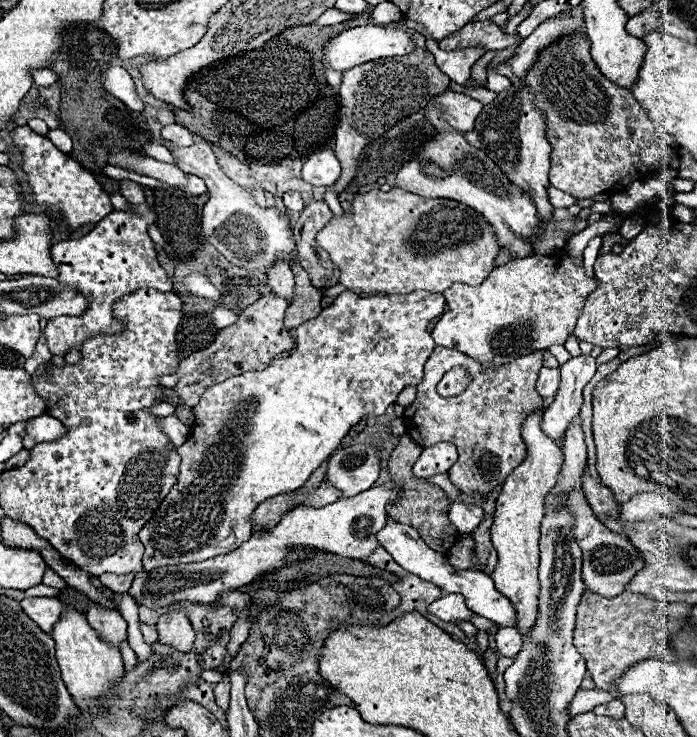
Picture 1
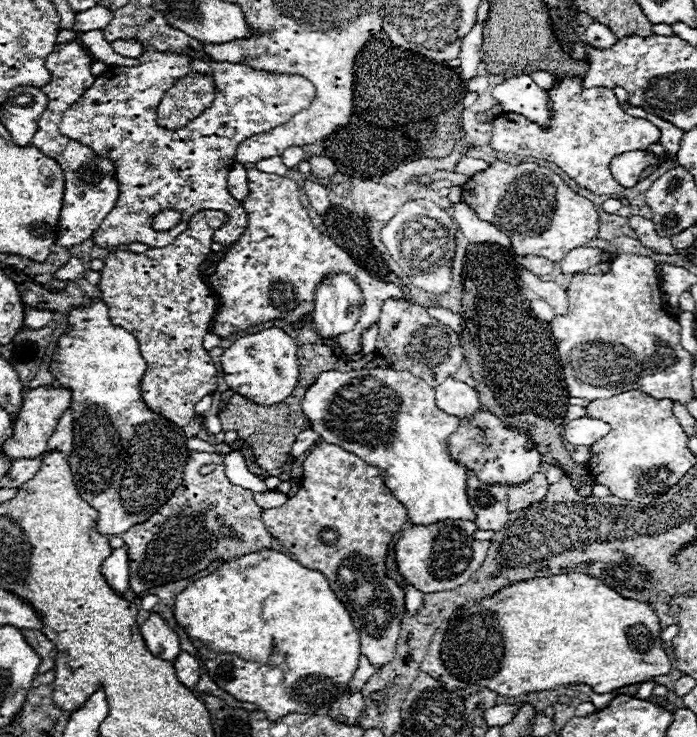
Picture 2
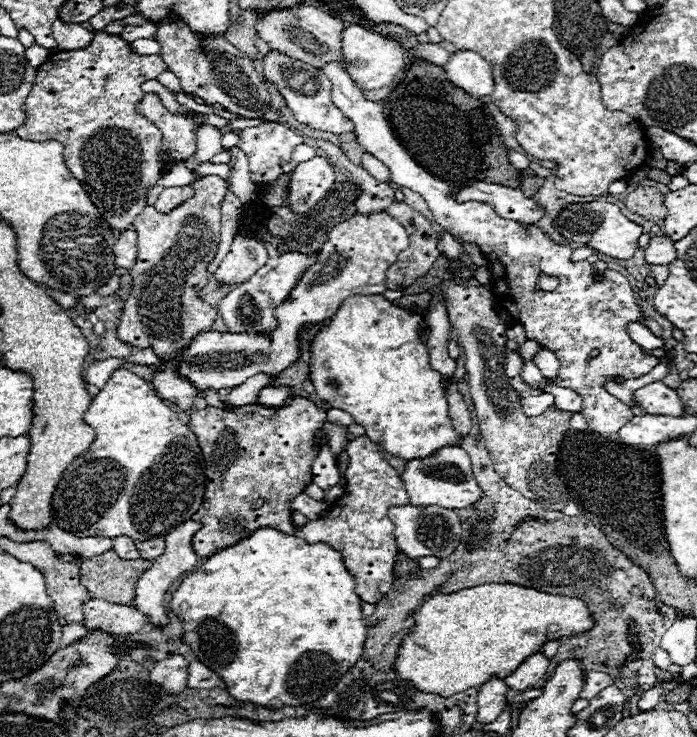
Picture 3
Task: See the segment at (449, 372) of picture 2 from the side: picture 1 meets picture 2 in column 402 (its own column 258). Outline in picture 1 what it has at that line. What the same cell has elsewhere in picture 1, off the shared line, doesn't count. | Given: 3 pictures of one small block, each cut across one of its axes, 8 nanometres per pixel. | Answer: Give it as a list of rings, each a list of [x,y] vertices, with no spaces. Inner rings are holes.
[[[272,292],[248,306],[236,320],[234,326],[226,326],[218,332],[216,340],[198,352],[192,352],[188,358],[180,362],[178,368],[178,384],[174,390],[184,400],[186,406],[194,408],[200,402],[200,396],[204,394],[204,388],[224,382],[240,372],[248,370],[264,370],[280,352],[288,352],[294,346],[294,338],[290,336],[290,330],[284,328],[284,312],[288,308],[288,302],[284,298],[274,298]]]

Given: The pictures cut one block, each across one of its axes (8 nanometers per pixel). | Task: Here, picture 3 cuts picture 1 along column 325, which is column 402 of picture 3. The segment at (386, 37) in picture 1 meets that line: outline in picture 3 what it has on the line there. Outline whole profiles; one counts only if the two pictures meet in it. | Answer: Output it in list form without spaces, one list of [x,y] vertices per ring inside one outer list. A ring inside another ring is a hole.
[[[356,24],[350,26],[348,30],[342,30],[342,50],[344,50],[342,56],[346,56],[344,68],[352,76],[354,84],[358,84],[360,90],[378,90],[382,86],[388,86],[390,82],[394,82],[396,74],[404,66],[404,48],[400,42],[392,38],[384,38]]]

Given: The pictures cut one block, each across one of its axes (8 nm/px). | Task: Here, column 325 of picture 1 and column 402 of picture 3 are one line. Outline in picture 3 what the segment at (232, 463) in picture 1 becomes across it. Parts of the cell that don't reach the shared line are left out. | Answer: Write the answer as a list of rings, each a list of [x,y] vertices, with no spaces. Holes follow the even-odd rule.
[[[352,296],[312,340],[310,376],[318,398],[332,404],[332,408],[346,410],[354,418],[354,422],[366,430],[366,436],[372,442],[382,444],[388,454],[402,460],[426,458],[440,448],[460,446],[462,442],[462,436],[458,436],[448,416],[442,376],[432,370],[428,348],[420,342],[420,320],[420,316],[392,306],[392,302],[384,300],[382,296]]]

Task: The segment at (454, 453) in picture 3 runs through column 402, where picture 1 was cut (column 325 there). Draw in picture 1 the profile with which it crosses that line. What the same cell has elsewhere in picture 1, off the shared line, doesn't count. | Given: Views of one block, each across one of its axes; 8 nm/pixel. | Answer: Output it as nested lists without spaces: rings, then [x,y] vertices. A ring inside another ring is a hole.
[[[358,444],[342,448],[330,456],[324,480],[340,490],[342,498],[350,498],[372,488],[378,474],[380,460],[376,456],[376,450],[372,446]]]

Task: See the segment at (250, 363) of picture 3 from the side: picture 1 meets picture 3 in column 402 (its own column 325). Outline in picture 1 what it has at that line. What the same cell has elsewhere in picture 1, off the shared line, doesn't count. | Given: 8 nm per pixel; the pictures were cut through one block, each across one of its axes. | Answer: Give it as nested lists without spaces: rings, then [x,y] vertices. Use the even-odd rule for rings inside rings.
[[[392,188],[390,192],[370,190],[366,194],[356,194],[352,202],[352,212],[346,212],[344,218],[334,216],[330,224],[318,234],[318,244],[340,268],[340,284],[356,294],[408,294],[414,290],[444,292],[454,282],[476,286],[488,276],[488,272],[492,272],[492,260],[500,250],[492,236],[492,226],[476,210],[456,200],[424,198],[402,188]]]

